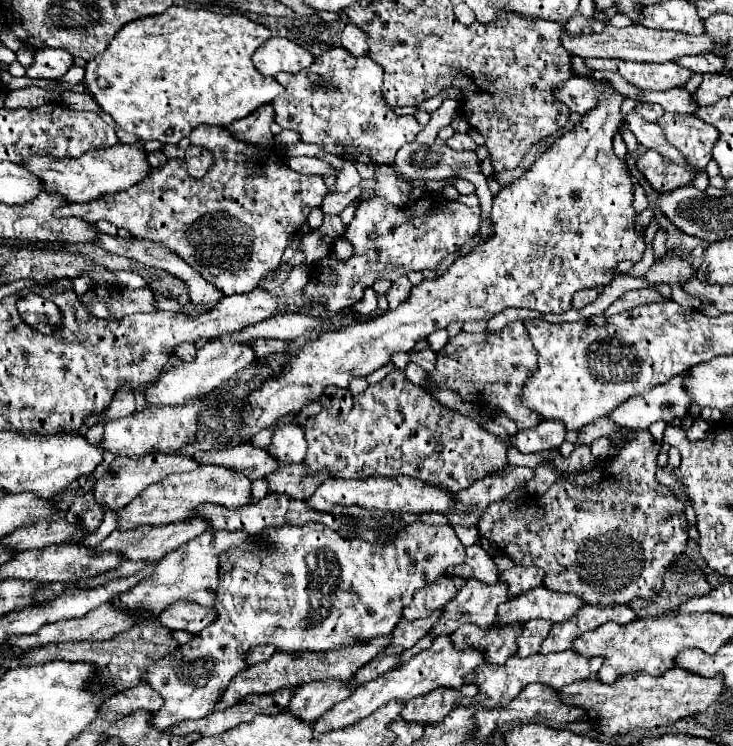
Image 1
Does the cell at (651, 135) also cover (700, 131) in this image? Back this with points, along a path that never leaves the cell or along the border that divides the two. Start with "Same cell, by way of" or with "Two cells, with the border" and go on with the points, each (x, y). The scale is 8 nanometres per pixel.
Two cells, with the border (656, 123), (656, 125), (661, 126), (666, 141), (669, 141), (670, 145), (674, 146), (674, 149), (679, 149), (690, 165)

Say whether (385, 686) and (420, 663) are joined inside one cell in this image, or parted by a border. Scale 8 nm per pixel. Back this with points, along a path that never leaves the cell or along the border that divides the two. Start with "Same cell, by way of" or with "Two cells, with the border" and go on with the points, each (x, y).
Same cell, by way of (401, 678)

